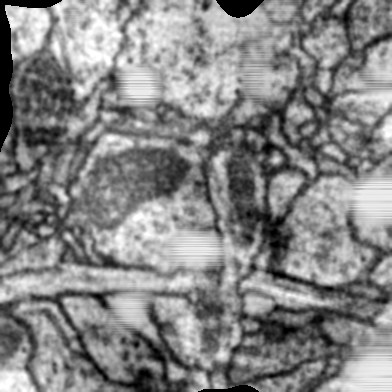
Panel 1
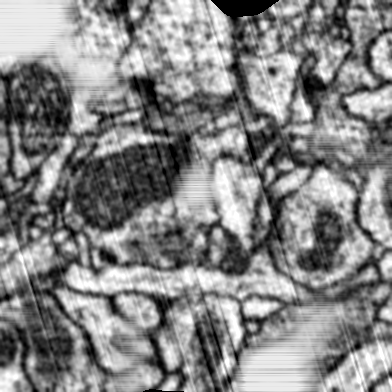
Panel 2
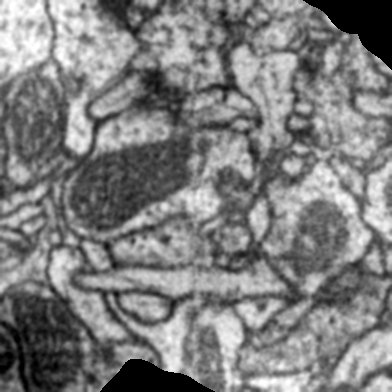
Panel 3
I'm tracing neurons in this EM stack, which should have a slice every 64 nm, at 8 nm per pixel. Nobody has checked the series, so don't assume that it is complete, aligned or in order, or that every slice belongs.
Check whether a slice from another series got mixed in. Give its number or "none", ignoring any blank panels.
none

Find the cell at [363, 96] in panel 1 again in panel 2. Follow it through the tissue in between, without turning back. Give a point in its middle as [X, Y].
[377, 107]

